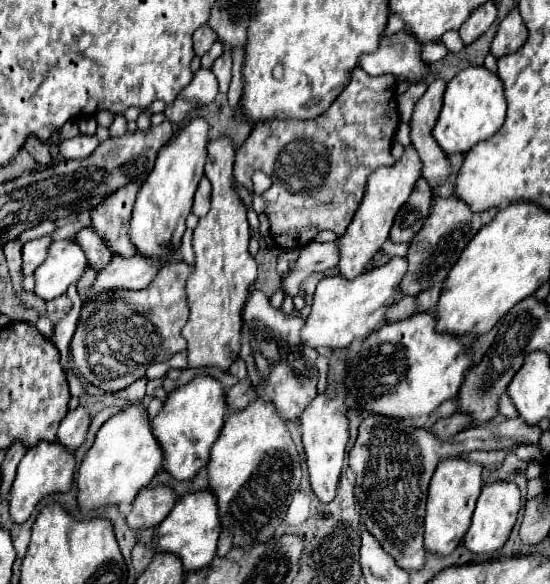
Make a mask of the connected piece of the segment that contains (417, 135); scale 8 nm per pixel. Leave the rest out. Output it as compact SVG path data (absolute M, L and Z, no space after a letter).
M433 81L425 95L417 101L413 119L411 119L411 143L417 149L423 169L421 177L429 183L431 189L443 185L449 175L451 175L451 163L447 155L439 149L435 137L433 137L433 127L439 117L441 105L443 105L443 91L445 91L445 81Z

